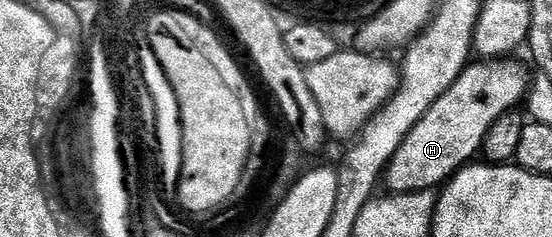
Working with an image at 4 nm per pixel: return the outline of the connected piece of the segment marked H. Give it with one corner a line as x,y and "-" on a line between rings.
502,57
492,61
481,61
485,63
474,62
466,67
464,73
455,81
455,85
451,85
451,89
447,89
447,93
443,93
443,97
439,97
439,101
435,101
431,109
427,109
419,125
415,125
415,129
407,133
403,145
387,168
390,192
432,191
440,188
472,160
469,158
473,154
476,156
480,152
481,143
487,137
487,129
491,129
491,125
495,125
499,117
503,117
508,111
518,110
526,102
531,75
525,72
523,64
516,63
515,60
513,57

